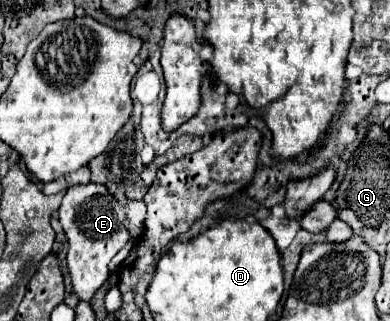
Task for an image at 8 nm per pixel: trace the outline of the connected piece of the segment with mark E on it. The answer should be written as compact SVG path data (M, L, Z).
M77 184L71 186L57 210L59 222L69 240L67 266L73 280L73 292L81 300L91 300L93 294L109 278L109 262L131 240L127 230L127 214L119 200L103 188L103 184Z

